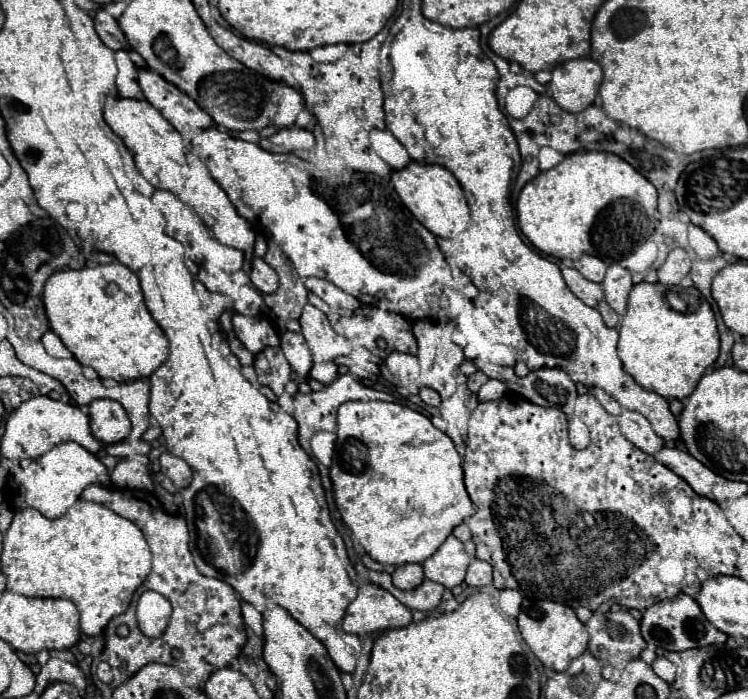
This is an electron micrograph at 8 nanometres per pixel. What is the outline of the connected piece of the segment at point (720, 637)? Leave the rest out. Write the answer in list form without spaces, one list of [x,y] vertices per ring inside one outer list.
[[[679,593],[673,599],[657,601],[655,605],[651,605],[643,613],[641,635],[645,637],[649,647],[659,647],[659,649],[665,649],[665,651],[685,651],[685,649],[693,649],[693,647],[707,647],[707,645],[727,641],[727,635],[721,633],[717,627],[713,627],[705,619],[697,601],[693,597],[689,597],[687,593]]]

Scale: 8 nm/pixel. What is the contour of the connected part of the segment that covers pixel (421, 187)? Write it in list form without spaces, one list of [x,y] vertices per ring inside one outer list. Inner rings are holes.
[[[411,161],[407,167],[393,171],[391,181],[395,185],[397,195],[401,201],[407,205],[407,209],[429,229],[435,237],[457,237],[461,231],[469,227],[471,213],[469,213],[469,203],[465,199],[465,193],[459,185],[459,181],[441,165],[435,163],[417,163]]]

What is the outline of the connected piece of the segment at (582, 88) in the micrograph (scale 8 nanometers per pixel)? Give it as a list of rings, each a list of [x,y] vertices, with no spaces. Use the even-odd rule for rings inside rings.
[[[585,57],[565,61],[555,67],[551,75],[549,87],[553,91],[553,99],[571,113],[579,113],[589,107],[603,81],[601,65]]]

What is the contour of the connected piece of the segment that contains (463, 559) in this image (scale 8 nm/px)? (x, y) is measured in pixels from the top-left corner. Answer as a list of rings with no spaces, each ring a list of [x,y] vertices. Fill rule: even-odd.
[[[449,535],[441,543],[441,547],[423,561],[425,577],[445,585],[447,589],[453,589],[455,585],[463,583],[469,561],[471,561],[471,557],[463,549],[463,543],[457,541],[457,537]]]

